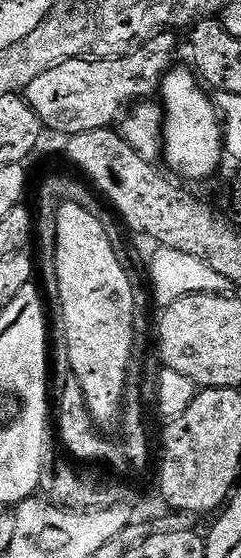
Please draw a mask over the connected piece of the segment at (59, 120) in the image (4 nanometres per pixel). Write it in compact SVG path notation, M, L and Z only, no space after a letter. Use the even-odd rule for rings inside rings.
M161 31L156 37L146 41L140 49L129 54L128 57L61 61L49 71L45 71L45 75L37 75L37 79L33 79L33 83L29 83L29 87L25 91L29 107L33 107L44 130L50 132L52 129L55 133L74 135L114 126L128 107L154 98L160 92L163 78L167 76L168 69L173 65L171 56L175 53L175 41L171 37L174 36L170 32Z

